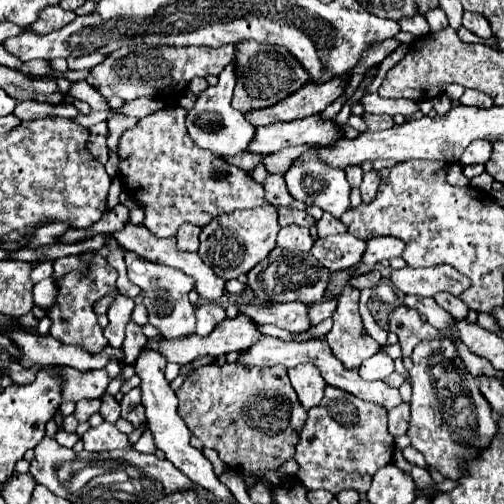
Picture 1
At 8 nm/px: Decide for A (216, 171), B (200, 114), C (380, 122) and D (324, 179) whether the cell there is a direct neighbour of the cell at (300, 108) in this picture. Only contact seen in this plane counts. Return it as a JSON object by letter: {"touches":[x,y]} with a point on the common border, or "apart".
{"A":"apart","B":{"touches":[248,122]},"C":"apart","D":"apart"}

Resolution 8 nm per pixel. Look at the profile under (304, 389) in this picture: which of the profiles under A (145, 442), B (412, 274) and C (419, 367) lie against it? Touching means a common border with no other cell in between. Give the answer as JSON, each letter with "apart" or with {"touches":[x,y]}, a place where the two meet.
{"A":"apart","B":"apart","C":"apart"}

